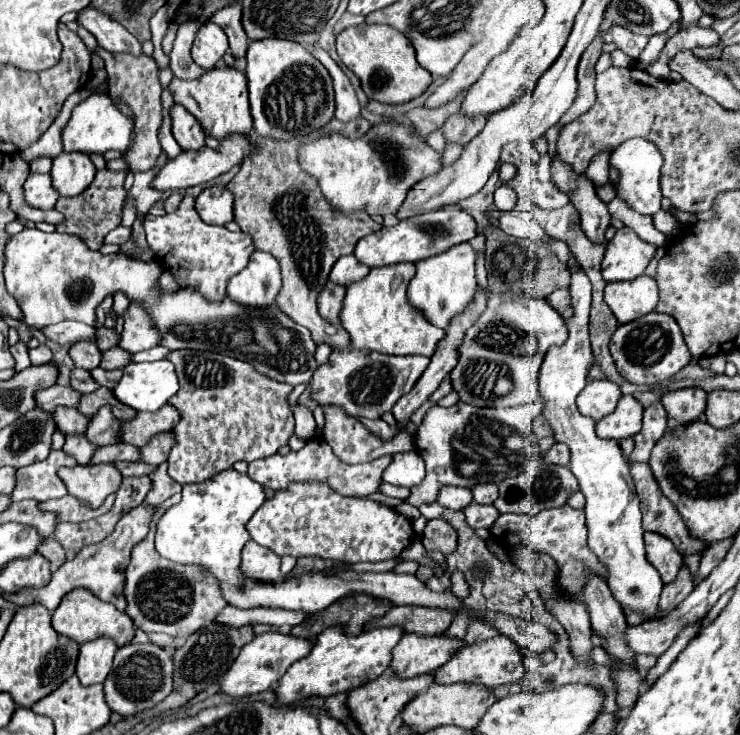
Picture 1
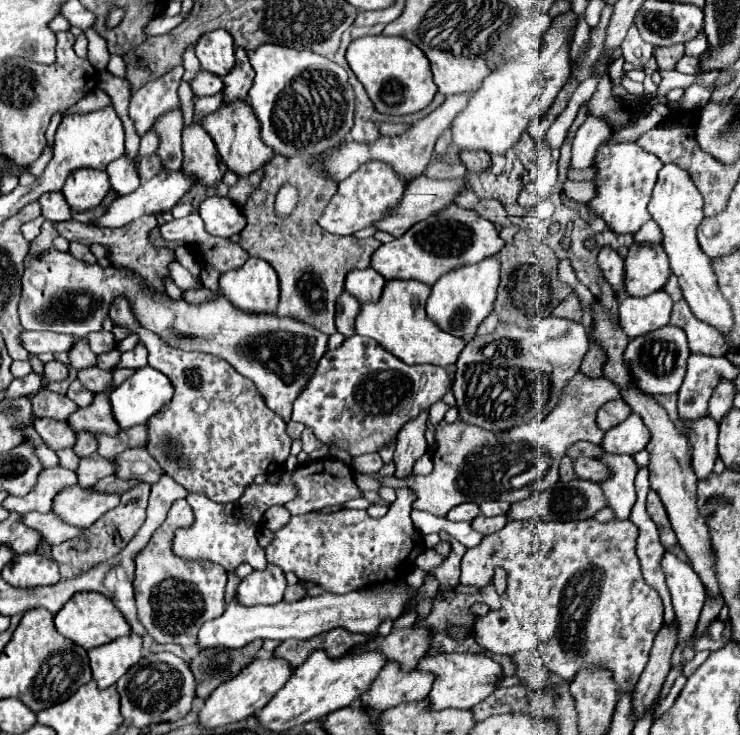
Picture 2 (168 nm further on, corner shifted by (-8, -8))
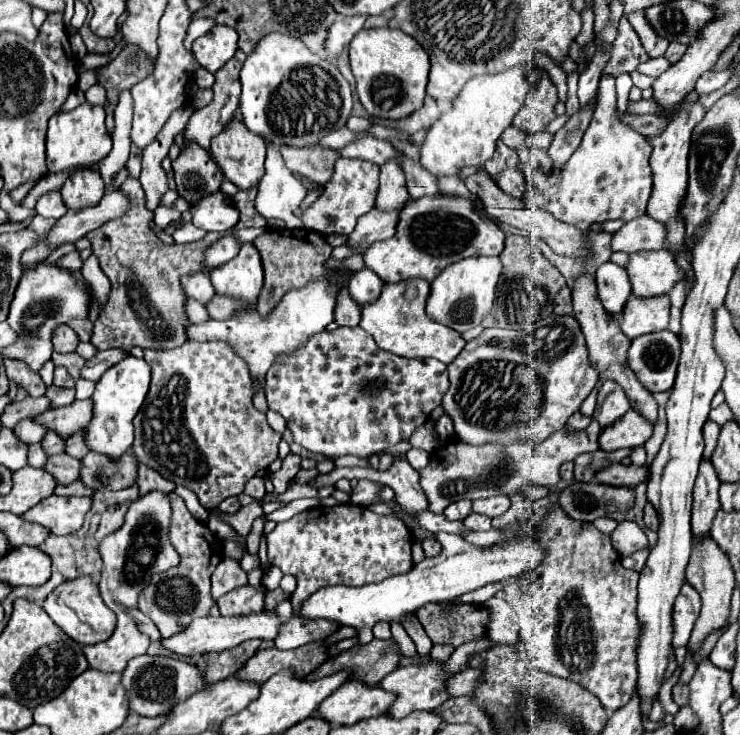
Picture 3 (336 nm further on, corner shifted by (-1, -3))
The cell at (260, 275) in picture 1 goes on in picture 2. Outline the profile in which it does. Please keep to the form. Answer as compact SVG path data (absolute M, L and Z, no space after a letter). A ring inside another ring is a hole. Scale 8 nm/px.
M250 258L244 268L220 276L220 290L244 312L274 314L280 300L278 274L262 258Z

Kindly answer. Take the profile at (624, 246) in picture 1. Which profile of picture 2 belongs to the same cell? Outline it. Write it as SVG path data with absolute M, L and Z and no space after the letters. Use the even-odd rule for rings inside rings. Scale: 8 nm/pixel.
M632 244L624 258L624 286L628 296L648 296L660 290L668 276L670 264L664 248L652 244Z

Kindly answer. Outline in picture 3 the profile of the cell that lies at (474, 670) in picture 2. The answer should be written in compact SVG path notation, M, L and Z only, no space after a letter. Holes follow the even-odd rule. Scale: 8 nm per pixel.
M429 661L427 665L407 665L407 667L397 667L395 671L391 671L379 685L381 689L389 691L395 695L395 701L391 703L387 715L393 719L403 719L405 715L413 713L413 711L431 711L435 707L439 707L445 699L445 681L449 679L449 675L445 675L441 671L439 663Z

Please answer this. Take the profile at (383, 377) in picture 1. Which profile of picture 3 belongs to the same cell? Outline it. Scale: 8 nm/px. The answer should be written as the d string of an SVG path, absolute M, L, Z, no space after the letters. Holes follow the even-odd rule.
M359 325L357 327L337 327L335 331L321 331L321 333L313 335L313 339L307 339L307 343L297 347L293 353L279 355L273 363L273 367L265 375L267 405L269 405L269 409L283 415L283 419L287 421L287 429L291 429L291 433L293 433L293 441L297 445L305 447L307 451L315 453L315 455L323 455L323 457L331 457L331 459L337 459L337 457L343 457L343 455L371 457L371 455L377 455L377 453L385 451L387 447L391 447L399 441L409 439L415 429L419 429L423 423L429 421L431 411L441 405L441 399L443 399L447 389L449 389L449 379L447 379L447 365L445 363L441 363L437 359L405 359L405 357L397 357L397 355L387 353L387 351L381 351L375 345L373 337L367 331L363 331Z

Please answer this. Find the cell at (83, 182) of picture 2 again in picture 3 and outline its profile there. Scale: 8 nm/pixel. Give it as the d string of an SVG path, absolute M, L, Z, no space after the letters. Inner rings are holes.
M95 169L75 171L61 187L61 195L63 195L67 209L95 207L101 201L101 197L105 195L103 179L99 171Z

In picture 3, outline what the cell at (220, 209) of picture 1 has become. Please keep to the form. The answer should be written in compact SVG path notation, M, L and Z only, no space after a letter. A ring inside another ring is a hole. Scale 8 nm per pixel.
M213 193L191 207L193 225L203 231L229 231L239 221L239 211L235 203L227 201L223 193Z

